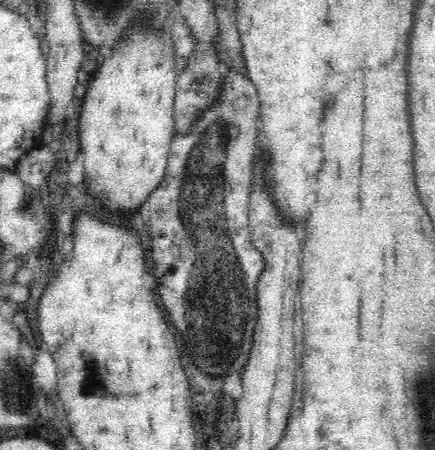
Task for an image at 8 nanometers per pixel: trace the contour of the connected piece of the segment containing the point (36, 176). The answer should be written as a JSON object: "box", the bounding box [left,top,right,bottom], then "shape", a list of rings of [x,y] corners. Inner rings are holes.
{"box":[15,145,54,191],"shape":[[[39,145],[30,150],[15,167],[15,173],[26,183],[40,191],[46,172],[54,170],[54,154],[52,149]]]}

